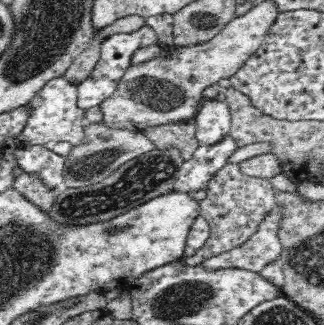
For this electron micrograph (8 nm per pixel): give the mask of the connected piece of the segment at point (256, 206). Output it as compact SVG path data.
M229 161L207 190L207 198L199 202L199 215L212 225L209 240L196 255L183 259L189 265L201 264L203 259L214 257L243 245L255 233L261 218L276 204L277 190L270 178L251 177L240 169L239 162Z

